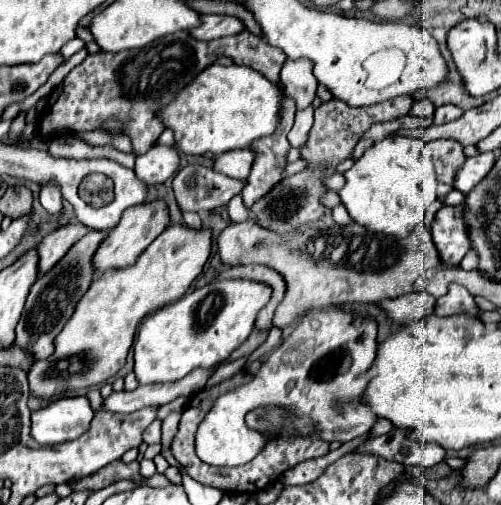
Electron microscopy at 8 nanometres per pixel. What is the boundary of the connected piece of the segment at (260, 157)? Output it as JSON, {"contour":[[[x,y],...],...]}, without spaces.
{"contour":[[[285,98],[285,102],[281,102],[281,118],[279,118],[279,126],[277,130],[271,134],[271,136],[265,136],[265,138],[257,138],[255,144],[249,146],[249,150],[255,154],[255,160],[253,160],[253,166],[251,166],[251,174],[247,178],[247,186],[245,190],[241,192],[241,198],[243,198],[243,204],[247,210],[251,210],[251,206],[255,202],[259,202],[265,194],[269,194],[283,178],[285,178],[285,166],[287,166],[287,152],[289,152],[289,140],[287,140],[287,132],[291,130],[293,126],[293,116],[295,116],[295,102]]]}

